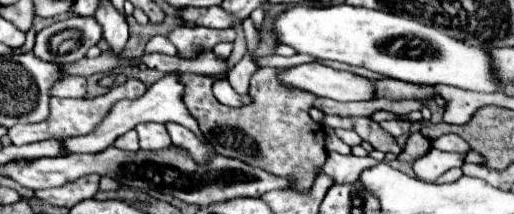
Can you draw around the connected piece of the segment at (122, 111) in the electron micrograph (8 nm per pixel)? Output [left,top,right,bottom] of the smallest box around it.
[61,73,201,155]

